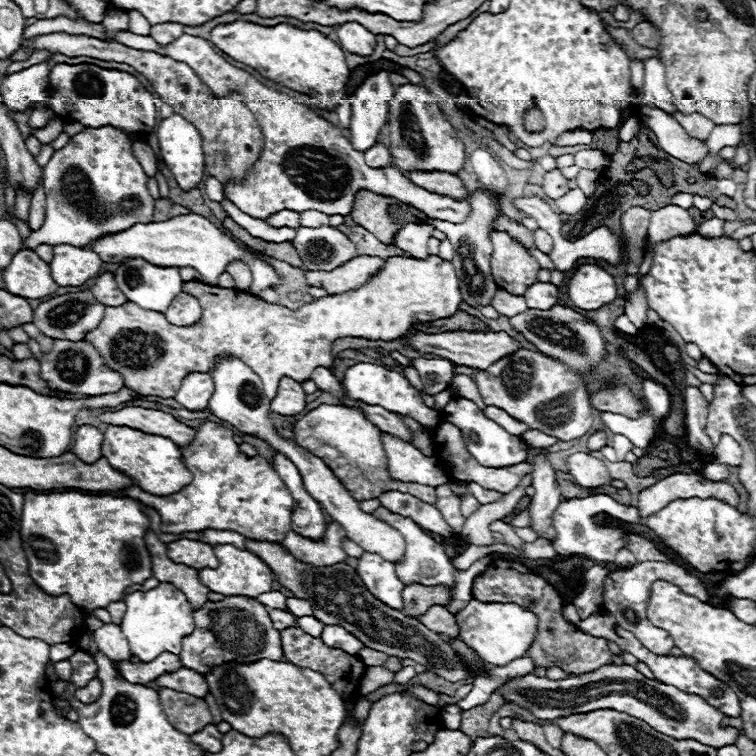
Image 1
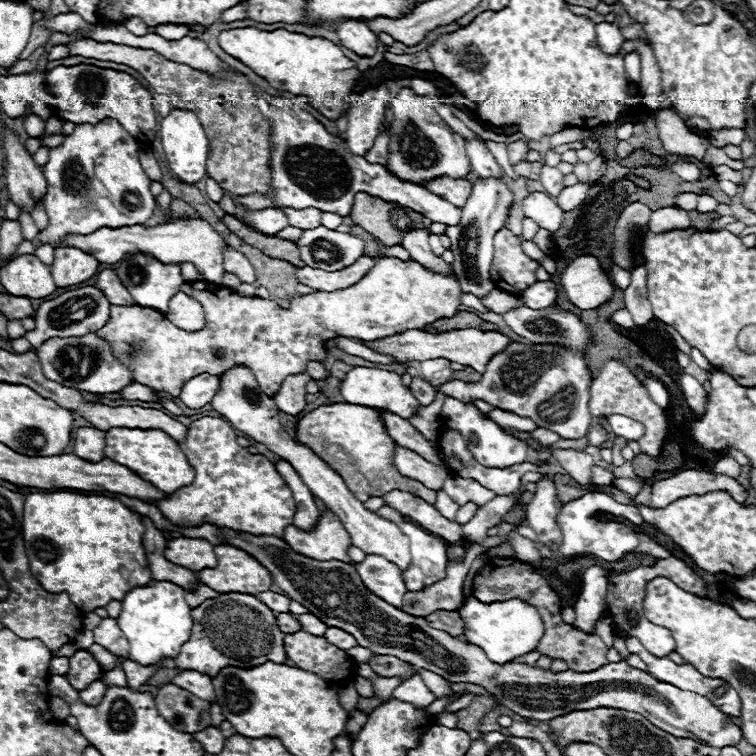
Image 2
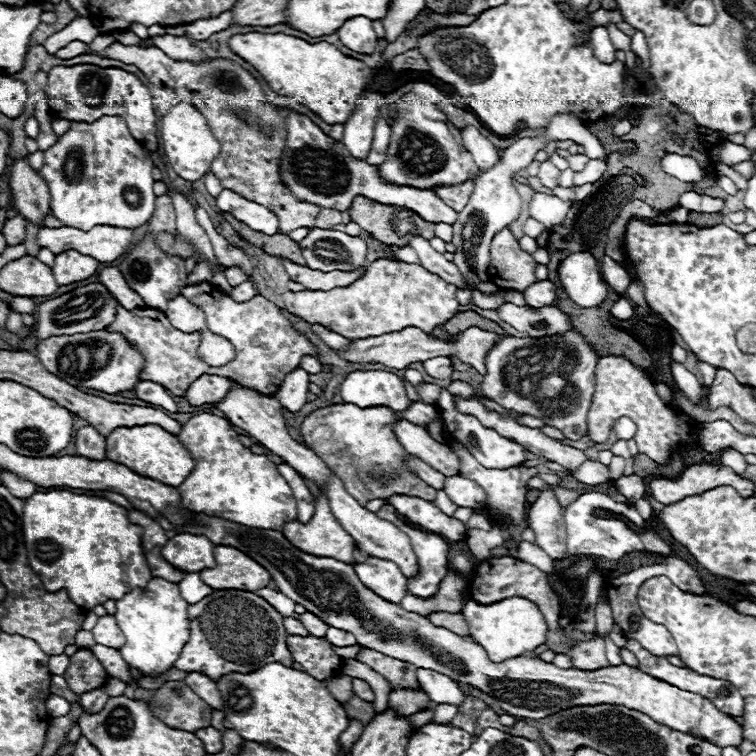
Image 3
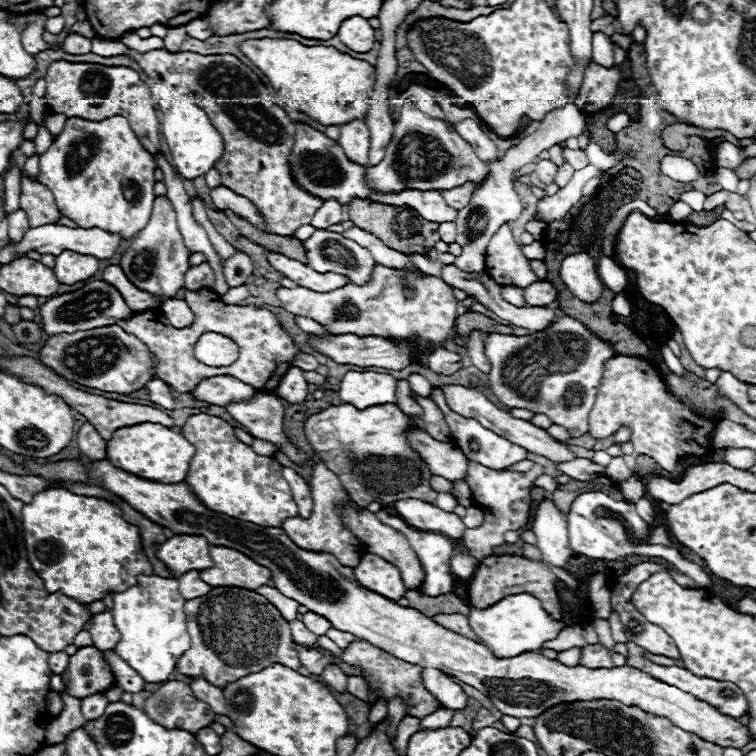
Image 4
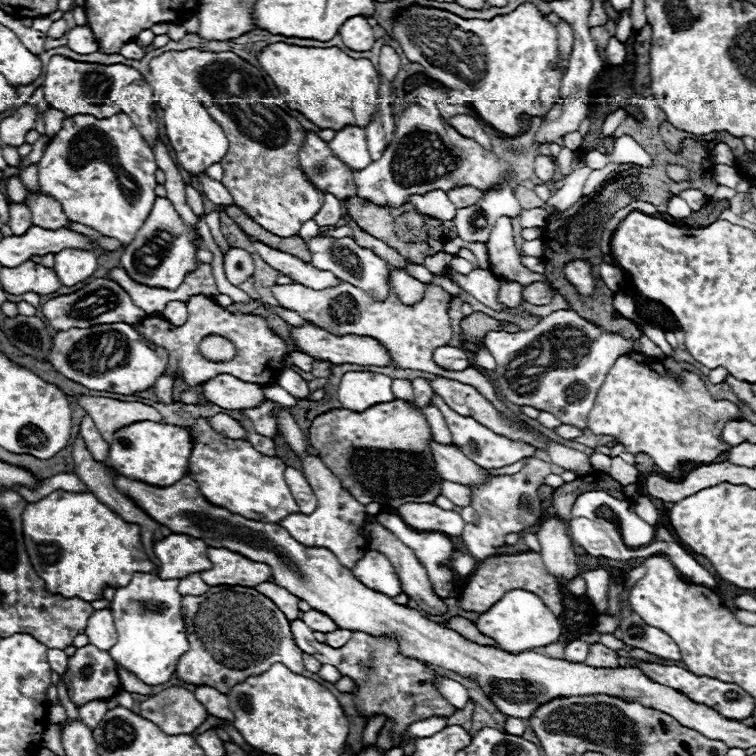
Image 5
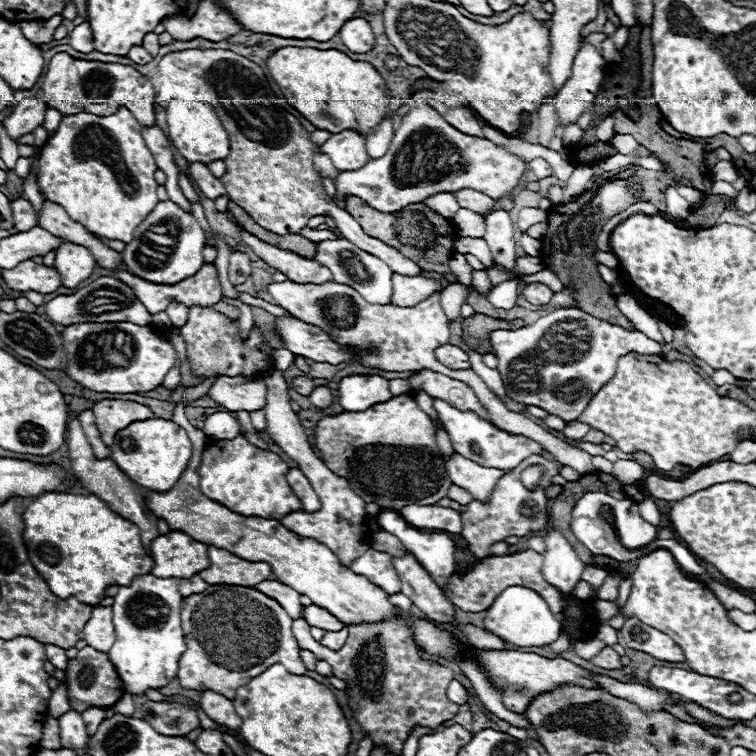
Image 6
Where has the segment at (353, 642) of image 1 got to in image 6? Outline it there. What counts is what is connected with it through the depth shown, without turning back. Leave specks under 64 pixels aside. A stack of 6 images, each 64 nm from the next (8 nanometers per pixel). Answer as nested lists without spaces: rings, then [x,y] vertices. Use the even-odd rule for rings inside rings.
[[[342,628],[342,630],[338,630],[338,632],[326,632],[324,638],[320,640],[320,644],[328,646],[328,648],[332,648],[332,650],[340,650],[340,648],[344,646],[346,638],[348,638],[348,628]]]

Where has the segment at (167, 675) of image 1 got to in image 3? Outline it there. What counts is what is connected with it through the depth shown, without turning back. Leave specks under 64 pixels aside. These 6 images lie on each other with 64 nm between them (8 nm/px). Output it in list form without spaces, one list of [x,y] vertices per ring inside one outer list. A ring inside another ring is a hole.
[[[188,672],[182,682],[188,688],[192,688],[192,692],[196,692],[212,708],[216,708],[216,710],[222,710],[224,708],[224,702],[220,700],[220,692],[218,692],[216,684],[208,676],[204,676],[200,672]]]

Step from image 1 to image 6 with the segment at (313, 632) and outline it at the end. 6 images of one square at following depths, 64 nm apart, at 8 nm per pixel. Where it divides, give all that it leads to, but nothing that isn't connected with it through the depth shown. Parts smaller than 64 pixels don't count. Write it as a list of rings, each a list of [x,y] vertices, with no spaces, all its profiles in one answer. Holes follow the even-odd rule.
[[[314,604],[302,610],[302,618],[316,628],[322,628],[326,632],[336,632],[340,630],[344,624],[340,624],[340,620],[336,620],[330,612],[324,612],[324,608],[316,608]]]

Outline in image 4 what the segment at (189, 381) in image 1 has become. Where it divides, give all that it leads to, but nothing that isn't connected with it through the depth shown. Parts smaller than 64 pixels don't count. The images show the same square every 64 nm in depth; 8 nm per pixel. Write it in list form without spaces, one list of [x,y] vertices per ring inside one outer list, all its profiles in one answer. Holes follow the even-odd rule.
[[[212,376],[200,380],[200,384],[190,392],[196,400],[226,406],[232,400],[248,400],[256,394],[256,388],[232,378],[232,376]]]

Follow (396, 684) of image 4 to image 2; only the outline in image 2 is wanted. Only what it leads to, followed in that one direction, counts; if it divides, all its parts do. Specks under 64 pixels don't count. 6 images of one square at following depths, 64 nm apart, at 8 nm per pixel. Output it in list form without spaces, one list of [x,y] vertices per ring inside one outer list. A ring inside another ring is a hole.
[[[376,656],[376,658],[372,658],[370,666],[372,666],[372,670],[376,674],[386,676],[386,678],[390,678],[390,676],[406,676],[406,678],[410,678],[414,674],[414,668],[408,662],[398,660],[396,656]]]

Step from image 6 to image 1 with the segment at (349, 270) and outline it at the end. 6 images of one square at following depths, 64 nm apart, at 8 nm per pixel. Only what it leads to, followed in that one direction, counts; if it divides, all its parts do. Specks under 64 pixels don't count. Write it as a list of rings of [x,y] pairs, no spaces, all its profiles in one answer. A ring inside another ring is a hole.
[[[298,228],[292,240],[304,268],[338,268],[356,256],[356,244],[338,228]]]

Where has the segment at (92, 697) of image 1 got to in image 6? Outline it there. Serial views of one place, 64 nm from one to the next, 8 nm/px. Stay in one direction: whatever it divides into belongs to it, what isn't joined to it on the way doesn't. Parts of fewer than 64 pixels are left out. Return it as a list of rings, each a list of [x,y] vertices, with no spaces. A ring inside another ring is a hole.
[[[92,706],[92,708],[84,710],[84,712],[80,712],[80,716],[82,716],[82,720],[84,720],[84,724],[86,724],[88,732],[90,732],[90,736],[94,736],[98,724],[104,720],[104,714],[106,714],[106,712],[104,712],[102,708],[96,708],[96,706]]]

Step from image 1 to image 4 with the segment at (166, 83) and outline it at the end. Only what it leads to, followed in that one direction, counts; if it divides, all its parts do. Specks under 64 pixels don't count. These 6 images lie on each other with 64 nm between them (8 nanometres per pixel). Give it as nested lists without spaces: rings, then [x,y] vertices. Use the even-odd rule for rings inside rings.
[[[128,50],[122,56],[136,60],[150,78],[172,82],[184,92],[184,96],[190,96],[204,108],[212,126],[224,138],[224,154],[214,164],[222,176],[222,184],[256,204],[264,212],[272,234],[292,236],[300,226],[312,222],[322,200],[308,196],[298,188],[290,178],[288,168],[288,152],[294,144],[294,122],[270,98],[256,72],[232,54],[202,56],[196,52],[170,54],[166,50],[150,50],[142,54]]]

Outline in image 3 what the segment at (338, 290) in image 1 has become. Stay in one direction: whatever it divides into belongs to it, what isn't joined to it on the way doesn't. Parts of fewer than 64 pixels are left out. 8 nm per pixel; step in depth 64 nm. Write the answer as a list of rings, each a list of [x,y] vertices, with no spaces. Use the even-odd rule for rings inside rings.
[[[286,258],[282,262],[284,262],[284,268],[294,282],[304,284],[308,290],[324,290],[324,292],[328,292],[332,288],[346,288],[348,284],[356,282],[366,272],[366,266],[358,268],[358,270],[352,270],[352,272],[340,272],[340,270],[320,272],[320,270],[312,270],[308,266],[294,264]]]

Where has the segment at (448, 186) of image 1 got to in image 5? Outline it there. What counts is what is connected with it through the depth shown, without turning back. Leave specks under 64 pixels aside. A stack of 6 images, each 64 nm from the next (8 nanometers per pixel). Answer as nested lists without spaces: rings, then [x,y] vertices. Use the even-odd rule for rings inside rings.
[[[474,186],[454,188],[454,190],[448,190],[446,194],[452,200],[452,204],[456,204],[456,208],[466,208],[468,204],[476,204],[476,200],[482,196],[482,192]]]

